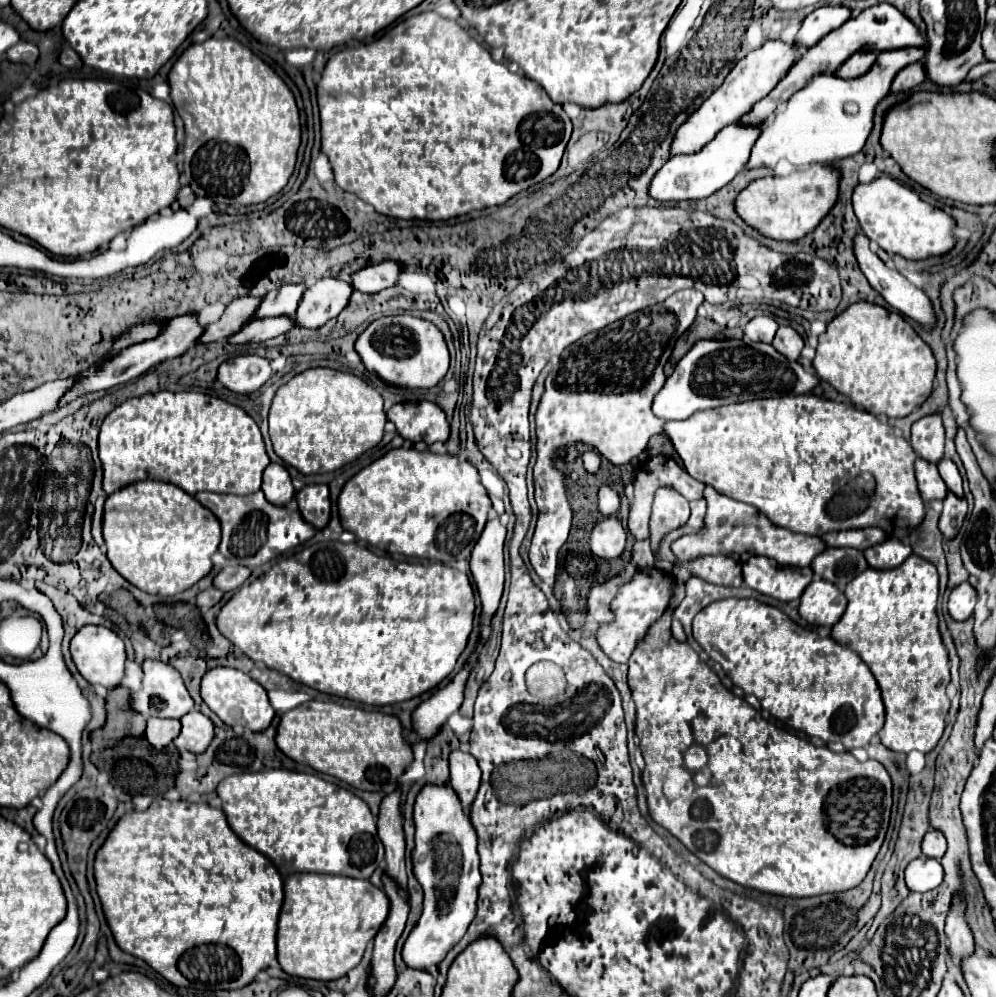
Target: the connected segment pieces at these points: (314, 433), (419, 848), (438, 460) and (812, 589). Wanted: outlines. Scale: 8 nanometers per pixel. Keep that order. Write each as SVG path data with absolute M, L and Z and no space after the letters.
M318 367L298 373L276 391L268 421L270 421L270 439L276 455L294 469L298 469L302 475L316 475L336 471L346 463L358 459L364 451L376 447L384 435L386 413L382 409L380 393L366 381L362 381L352 373Z
M424 785L414 803L414 821L416 847L412 851L412 863L414 875L424 889L424 911L402 947L402 959L408 967L422 969L438 965L464 937L476 915L482 875L478 871L478 837L474 825L450 785Z
M392 449L384 457L376 459L372 465L354 475L342 489L338 497L340 521L346 531L352 531L358 539L372 543L374 547L388 553L402 553L412 557L428 557L442 561L446 565L468 559L488 517L492 503L484 485L480 483L478 471L460 457L436 455L432 451L416 449Z
M818 577L804 589L800 597L800 615L816 627L832 627L846 609L846 595L836 585Z

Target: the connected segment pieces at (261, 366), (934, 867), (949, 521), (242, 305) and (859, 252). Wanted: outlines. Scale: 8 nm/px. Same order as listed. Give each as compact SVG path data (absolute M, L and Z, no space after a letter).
M254 354L238 355L218 367L218 381L234 393L254 393L272 376L270 361Z
M920 857L906 867L906 887L916 893L926 893L942 883L942 865L930 857Z
M948 493L944 501L944 511L940 517L940 531L944 533L946 539L954 539L958 535L966 519L966 511L968 511L966 501L960 501L958 497L952 497L952 493Z
M238 297L238 299L234 299L228 305L228 309L224 311L224 315L206 327L204 337L200 337L200 343L228 339L230 335L238 333L242 329L242 325L246 325L254 319L260 303L262 303L262 297Z
M858 229L858 233L856 233L856 237L854 237L854 255L856 255L856 261L858 261L860 269L862 269L862 273L864 273L866 279L870 281L870 285L872 285L894 309L898 309L900 313L904 313L904 315L916 319L916 321L918 321L920 325L924 325L926 329L932 329L932 327L934 327L936 317L934 317L934 309L932 309L932 303L930 303L930 299L926 297L926 293L924 293L922 289L918 289L916 285L912 285L912 283L910 283L906 277L902 277L900 273L888 269L888 267L880 261L880 257L870 251L870 247L868 247L868 237L866 237L860 229Z

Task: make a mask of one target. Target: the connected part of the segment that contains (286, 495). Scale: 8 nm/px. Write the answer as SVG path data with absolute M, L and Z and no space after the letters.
M270 463L264 471L264 481L262 481L262 491L266 495L266 499L274 505L286 505L294 499L294 487L292 487L292 479L288 475L288 471L278 465L278 463Z

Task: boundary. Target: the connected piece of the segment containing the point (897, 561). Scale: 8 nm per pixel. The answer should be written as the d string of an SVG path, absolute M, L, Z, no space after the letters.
M888 539L884 543L878 543L870 549L864 551L870 567L876 569L892 569L902 565L910 555L912 555L912 547L906 541L900 539Z

